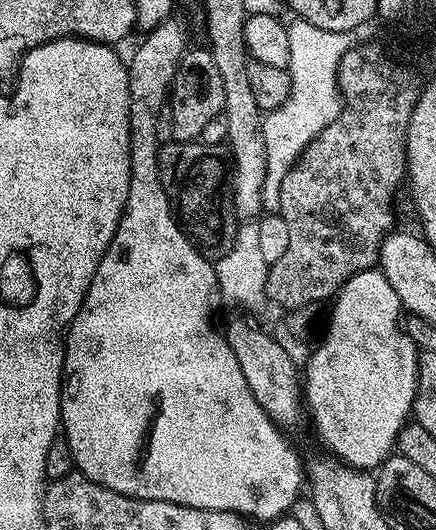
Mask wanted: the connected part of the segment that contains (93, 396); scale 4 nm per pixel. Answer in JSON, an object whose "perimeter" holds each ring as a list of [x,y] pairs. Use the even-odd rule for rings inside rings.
{"perimeter":[[[177,18],[163,20],[157,28],[151,28],[143,37],[144,41],[132,52],[132,60],[127,61],[128,81],[130,82],[130,190],[126,194],[126,206],[122,210],[122,218],[118,222],[118,230],[114,230],[114,238],[104,251],[102,262],[98,262],[98,270],[90,282],[90,290],[86,290],[86,298],[66,329],[63,337],[64,345],[64,377],[60,383],[60,423],[62,434],[70,446],[72,463],[81,476],[90,478],[110,490],[135,500],[161,500],[174,502],[178,506],[190,506],[204,510],[204,502],[208,496],[214,498],[230,498],[237,510],[260,512],[260,506],[268,506],[270,502],[288,502],[297,500],[301,495],[301,484],[306,478],[306,468],[300,465],[300,456],[292,449],[285,433],[269,418],[266,410],[258,406],[254,394],[250,394],[250,386],[246,386],[246,377],[242,375],[242,366],[238,366],[238,358],[234,358],[234,350],[230,350],[227,339],[216,333],[212,319],[216,316],[216,307],[222,304],[218,278],[213,261],[204,255],[197,245],[188,238],[188,233],[180,227],[172,210],[172,201],[160,177],[160,115],[165,115],[170,104],[172,83],[176,77],[178,66],[184,53],[190,47],[188,28]]]}

